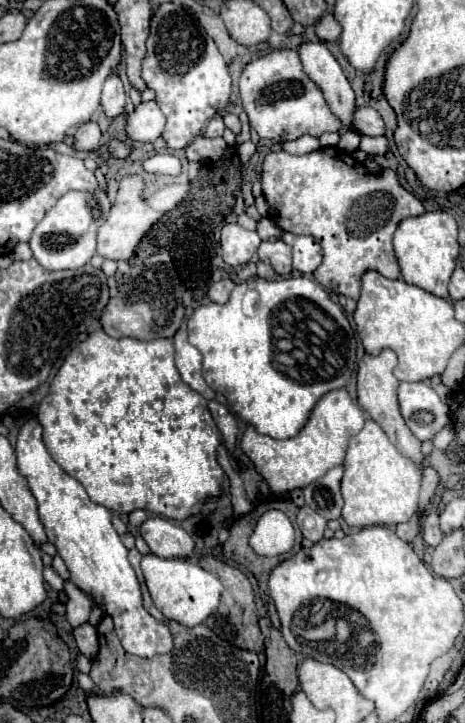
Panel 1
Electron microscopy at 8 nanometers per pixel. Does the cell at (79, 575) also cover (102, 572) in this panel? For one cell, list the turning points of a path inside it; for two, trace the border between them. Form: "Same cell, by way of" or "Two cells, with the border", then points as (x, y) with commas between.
Same cell, by way of (95, 584)

